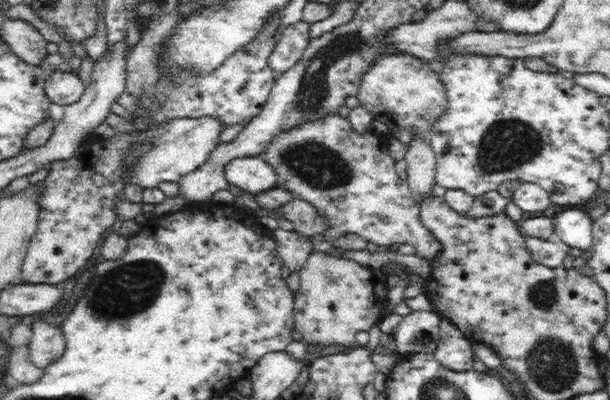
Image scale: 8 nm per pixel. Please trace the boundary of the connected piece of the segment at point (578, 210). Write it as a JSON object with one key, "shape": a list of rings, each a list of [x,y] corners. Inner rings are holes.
{"shape":[[[593,204],[588,206],[576,206],[565,209],[561,213],[557,213],[553,217],[555,234],[560,238],[563,243],[567,244],[570,248],[577,249],[579,252],[587,251],[592,248],[592,224],[593,220],[590,216],[590,208]]]}

